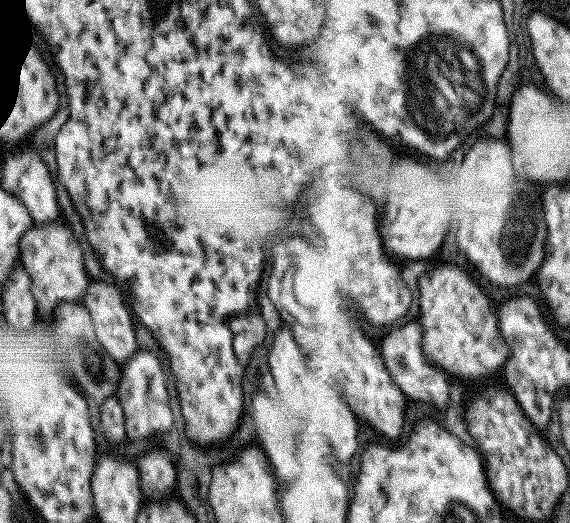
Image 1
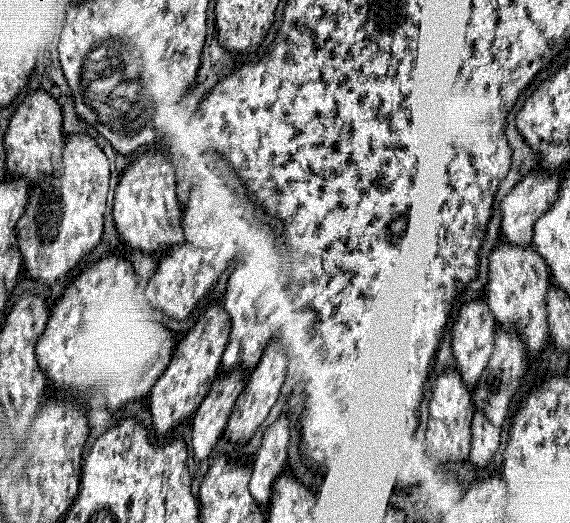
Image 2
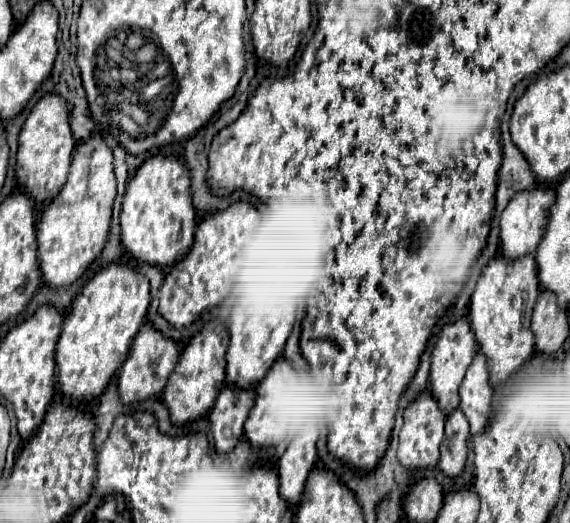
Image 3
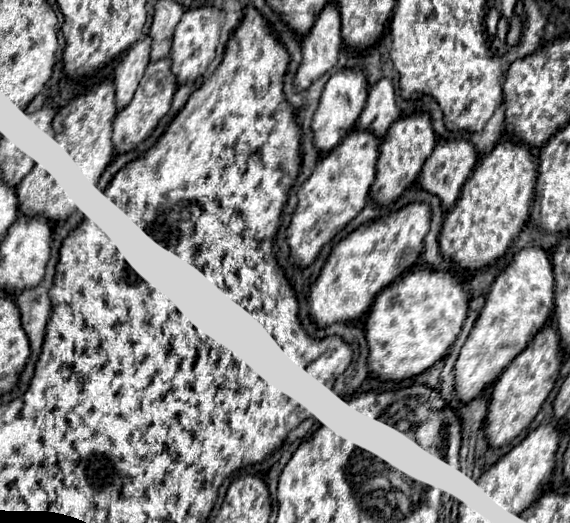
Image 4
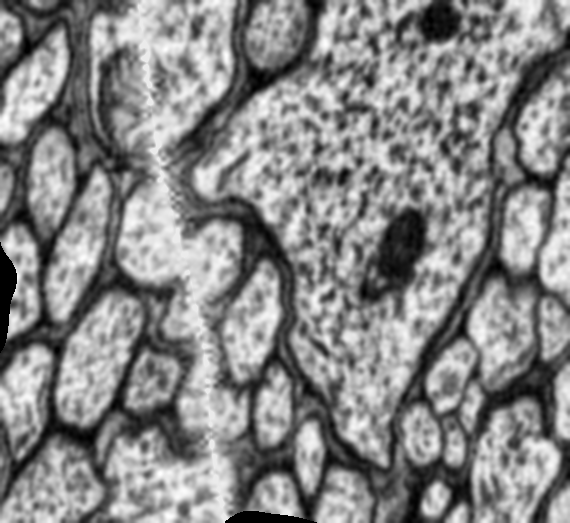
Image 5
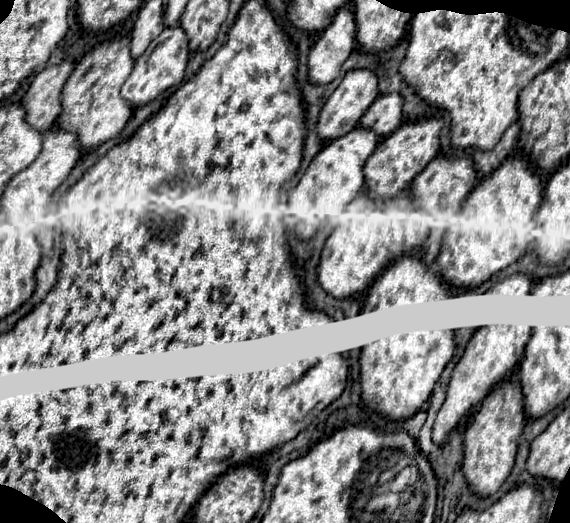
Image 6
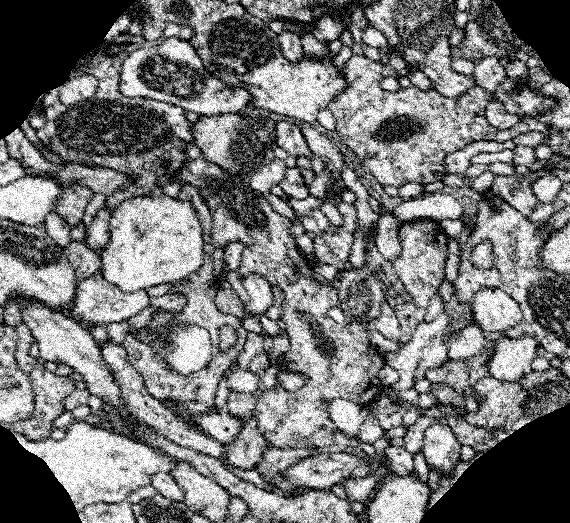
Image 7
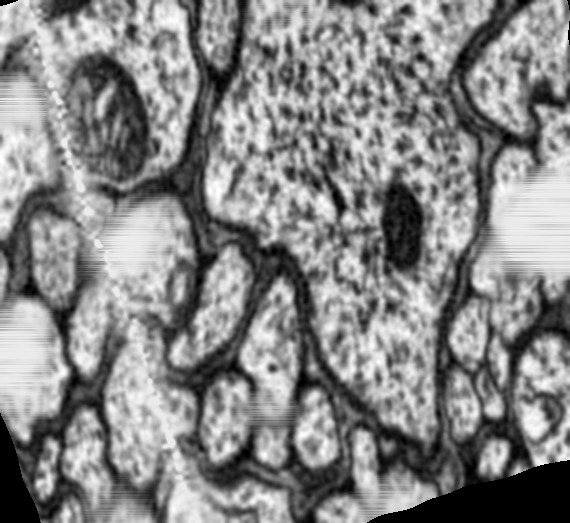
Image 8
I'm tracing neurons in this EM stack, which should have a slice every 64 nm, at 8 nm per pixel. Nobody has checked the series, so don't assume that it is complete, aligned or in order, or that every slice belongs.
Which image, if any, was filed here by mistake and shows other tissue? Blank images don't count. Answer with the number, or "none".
7

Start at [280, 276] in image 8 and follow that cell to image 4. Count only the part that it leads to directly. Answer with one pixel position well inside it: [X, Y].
[338, 190]

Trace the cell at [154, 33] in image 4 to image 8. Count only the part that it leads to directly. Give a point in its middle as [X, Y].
[493, 402]

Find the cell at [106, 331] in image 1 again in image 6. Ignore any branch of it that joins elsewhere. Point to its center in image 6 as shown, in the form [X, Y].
[162, 63]

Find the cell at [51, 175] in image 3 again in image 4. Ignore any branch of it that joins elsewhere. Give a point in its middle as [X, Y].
[520, 389]

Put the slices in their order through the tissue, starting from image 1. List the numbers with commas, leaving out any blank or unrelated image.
1, 2, 3, 4, 5, 6, 8

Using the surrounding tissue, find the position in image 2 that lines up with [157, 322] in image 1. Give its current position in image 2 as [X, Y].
[430, 328]

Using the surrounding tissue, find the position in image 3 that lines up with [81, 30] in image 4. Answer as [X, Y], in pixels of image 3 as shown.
[536, 441]

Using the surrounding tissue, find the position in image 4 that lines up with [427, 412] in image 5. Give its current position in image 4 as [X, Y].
[184, 60]

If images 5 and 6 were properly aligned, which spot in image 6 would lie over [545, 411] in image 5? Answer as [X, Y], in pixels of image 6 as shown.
[74, 15]

